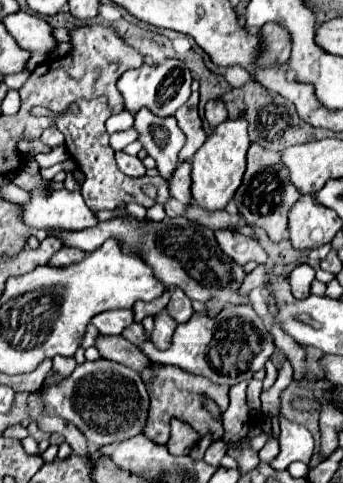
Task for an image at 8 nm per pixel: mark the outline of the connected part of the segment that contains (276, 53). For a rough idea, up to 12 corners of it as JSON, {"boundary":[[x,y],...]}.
{"boundary":[[278,23],[260,29],[264,53],[260,63],[288,63],[290,33]]}

